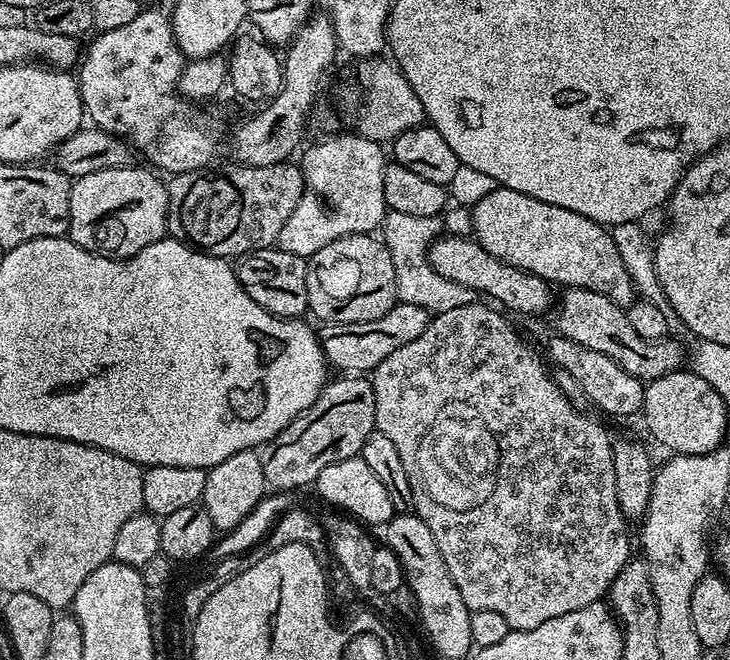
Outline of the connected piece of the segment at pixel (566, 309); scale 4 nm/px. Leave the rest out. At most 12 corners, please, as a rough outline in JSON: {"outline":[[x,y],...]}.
{"outline":[[564,288],[559,335],[645,382],[685,367],[679,339],[647,340],[594,290]]}

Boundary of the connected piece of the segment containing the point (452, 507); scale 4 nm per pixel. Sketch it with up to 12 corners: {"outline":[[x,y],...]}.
{"outline":[[503,311],[370,372],[472,612],[534,630],[628,565],[613,437]]}

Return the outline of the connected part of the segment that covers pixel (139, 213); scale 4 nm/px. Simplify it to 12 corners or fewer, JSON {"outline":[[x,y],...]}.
{"outline":[[147,167],[72,180],[67,239],[129,260],[168,231]]}

